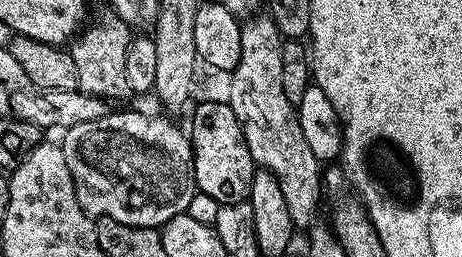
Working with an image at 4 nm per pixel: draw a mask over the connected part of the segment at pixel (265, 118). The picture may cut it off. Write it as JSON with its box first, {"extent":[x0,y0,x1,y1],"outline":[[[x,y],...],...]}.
{"extent":[228,16,324,231],"outline":[[[256,16],[242,21],[240,63],[236,63],[228,77],[228,104],[232,111],[236,111],[236,119],[244,131],[244,139],[255,166],[276,175],[280,189],[284,191],[284,201],[288,203],[288,213],[292,215],[295,230],[306,231],[319,220],[318,208],[322,209],[324,205],[324,169],[304,139],[296,106],[284,95],[281,82],[283,35],[270,16]]]}

